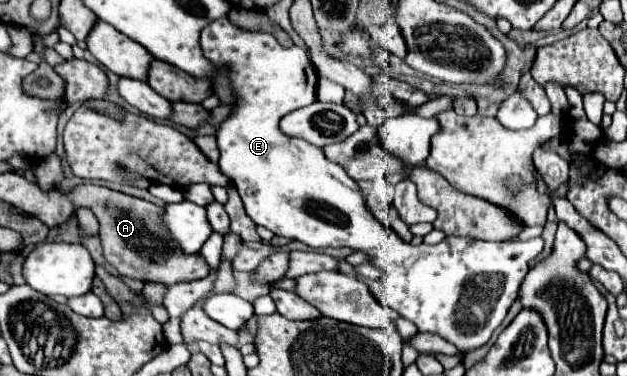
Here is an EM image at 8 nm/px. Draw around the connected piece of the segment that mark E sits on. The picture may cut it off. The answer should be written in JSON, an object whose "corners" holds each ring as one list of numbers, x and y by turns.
{"corners":[[219,18,201,30,201,48,213,64,227,64,231,68,231,84,239,96,235,112,217,130,217,144,221,150,219,170,235,184,247,216,277,236,299,240,313,248,347,246,365,252,369,264,383,270,383,278,377,280,377,292,373,294,387,308,395,310,401,318,411,320,419,332,437,334,451,342,459,352,471,352,483,346,491,338,493,330,503,322,511,304,517,300,519,288,529,272,529,264,541,256,545,240,537,236,521,242,485,242,463,236,447,236,435,246,413,246,403,242,395,232,387,230,375,214,369,212,359,184,343,168,339,168,339,164,331,162,321,148,279,132,281,114,289,114,317,100,317,72,303,48,283,48,271,34,239,30,227,18]]}

